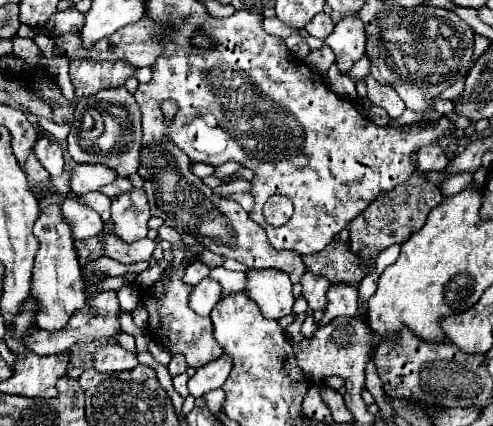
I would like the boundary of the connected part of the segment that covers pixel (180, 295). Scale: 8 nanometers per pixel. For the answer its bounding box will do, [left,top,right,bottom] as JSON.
[143,246,223,368]

